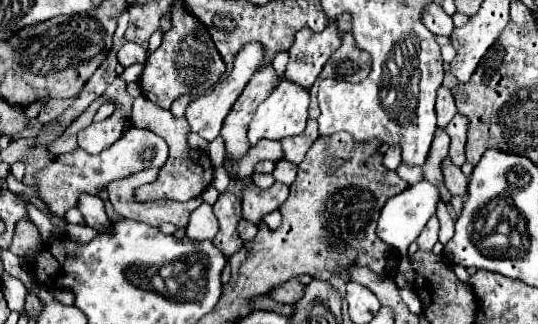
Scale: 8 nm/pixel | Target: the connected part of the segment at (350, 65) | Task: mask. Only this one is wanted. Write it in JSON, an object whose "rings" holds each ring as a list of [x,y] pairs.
{"rings":[[[349,31],[343,35],[341,47],[325,63],[317,81],[325,77],[333,77],[333,79],[345,79],[345,81],[359,83],[367,77],[369,71],[371,71],[371,57],[367,51],[361,51],[355,47],[353,33]]]}

